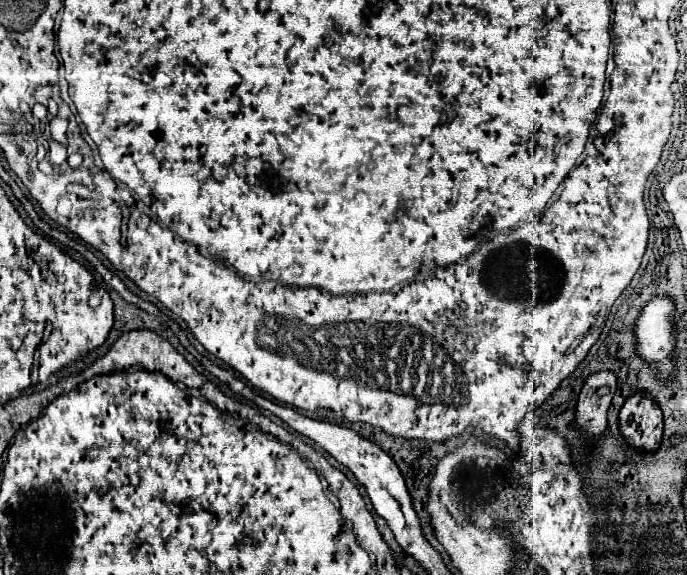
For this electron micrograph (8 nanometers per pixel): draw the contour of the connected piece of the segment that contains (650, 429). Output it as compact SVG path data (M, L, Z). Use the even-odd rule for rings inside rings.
M633 393L621 407L619 429L631 447L655 451L661 443L663 413L647 393Z

